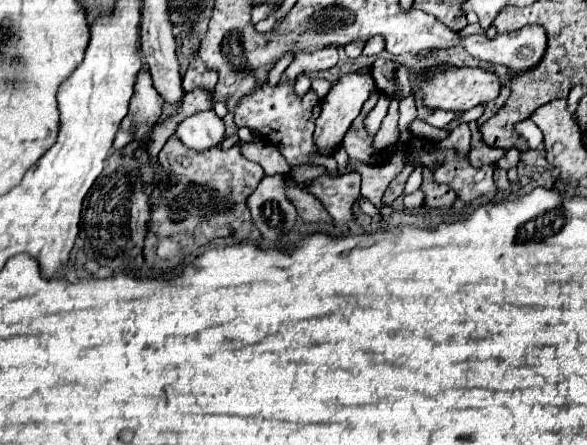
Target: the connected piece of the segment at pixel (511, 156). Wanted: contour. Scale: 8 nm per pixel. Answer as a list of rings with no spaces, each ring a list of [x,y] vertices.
[[[510,149],[510,151],[506,151],[506,155],[500,159],[500,163],[498,163],[498,167],[502,167],[502,169],[512,169],[512,167],[516,167],[516,163],[520,161],[520,151],[518,149]]]

